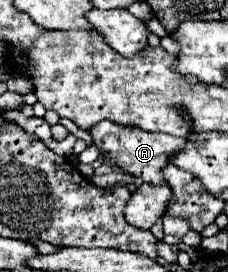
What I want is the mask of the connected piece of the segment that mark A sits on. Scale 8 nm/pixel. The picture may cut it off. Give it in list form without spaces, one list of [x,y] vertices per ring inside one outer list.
[[[108,119],[96,123],[90,129],[90,135],[92,135],[94,143],[98,145],[98,149],[104,151],[106,163],[118,165],[124,171],[142,177],[146,183],[152,183],[152,185],[166,185],[164,167],[166,167],[166,163],[170,163],[172,155],[176,151],[184,149],[184,145],[186,145],[186,139],[178,139],[178,137],[166,135],[166,133],[148,133],[138,127],[122,127]]]

